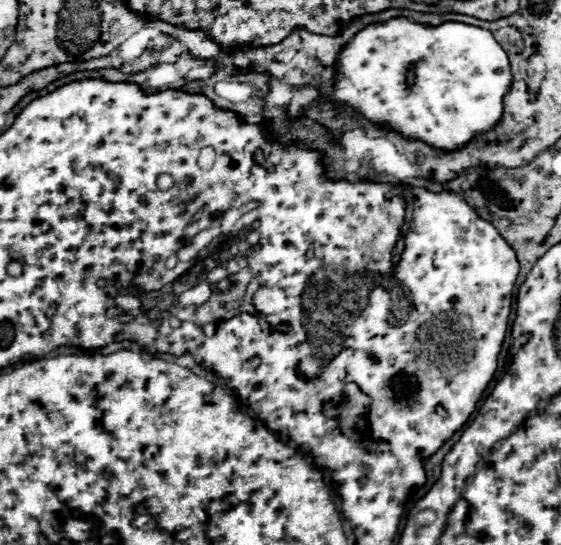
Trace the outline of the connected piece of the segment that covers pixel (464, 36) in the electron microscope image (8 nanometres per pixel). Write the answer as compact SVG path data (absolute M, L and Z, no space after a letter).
M394 17L394 19L382 21L382 23L370 23L370 25L366 25L364 29L360 29L360 31L340 49L340 53L336 55L334 81L332 81L332 87L330 87L328 97L330 97L334 103L344 105L344 107L352 109L354 113L360 113L366 121L378 123L378 125L382 125L382 127L388 129L388 131L400 133L404 139L410 139L410 141L416 141L416 139L418 139L418 141L424 141L426 145L430 145L430 147L434 147L434 149L440 149L440 151L444 151L444 153L452 153L452 151L456 151L456 149L466 147L476 135L494 129L494 127L502 121L502 115L504 115L504 97L508 95L510 87L512 87L510 59L508 59L506 51L500 47L500 43L494 39L494 35L492 35L488 29L474 27L474 25L466 25L466 23L458 23L458 21L446 21L446 23L434 27L434 25L416 23L416 21L408 19L408 17Z

